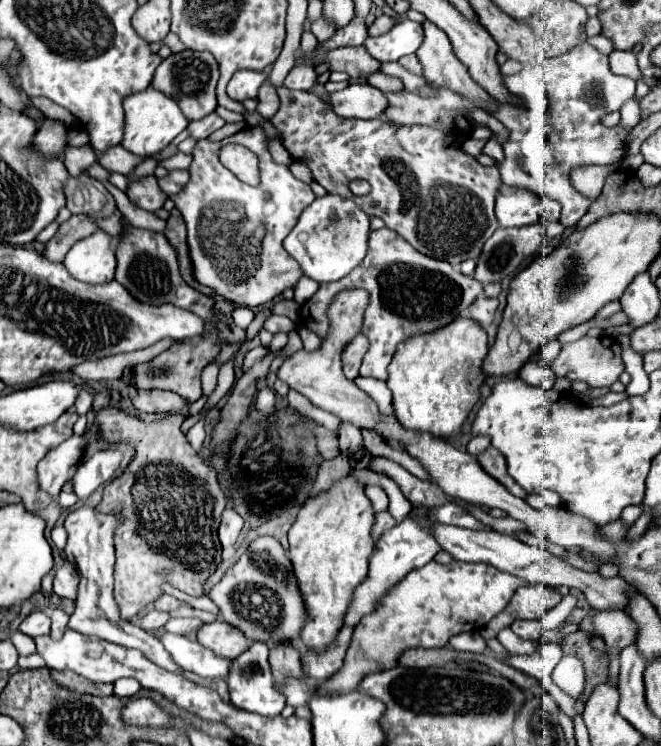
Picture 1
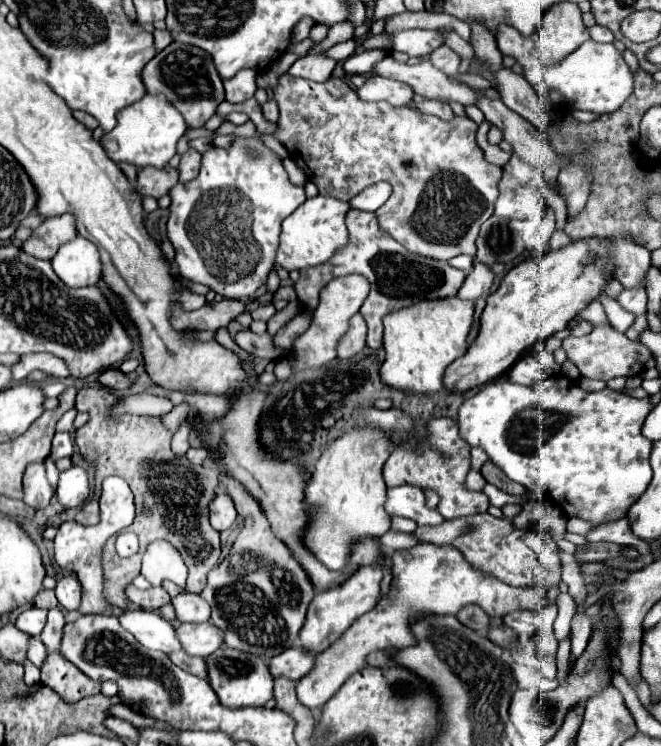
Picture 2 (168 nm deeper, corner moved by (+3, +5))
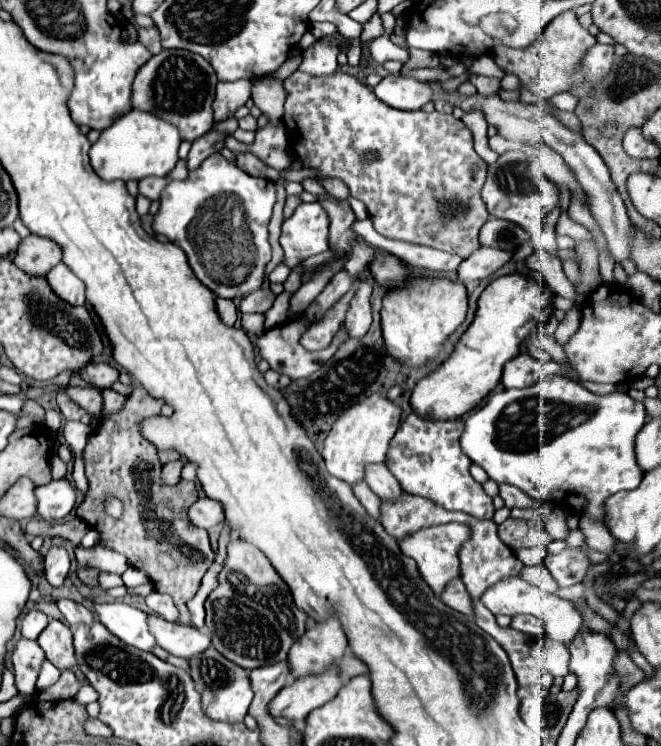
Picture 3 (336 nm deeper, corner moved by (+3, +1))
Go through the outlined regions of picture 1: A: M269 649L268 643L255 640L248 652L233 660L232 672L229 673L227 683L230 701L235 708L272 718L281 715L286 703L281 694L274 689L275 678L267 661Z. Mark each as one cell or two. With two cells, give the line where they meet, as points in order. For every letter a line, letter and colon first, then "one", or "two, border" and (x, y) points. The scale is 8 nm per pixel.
A: one

